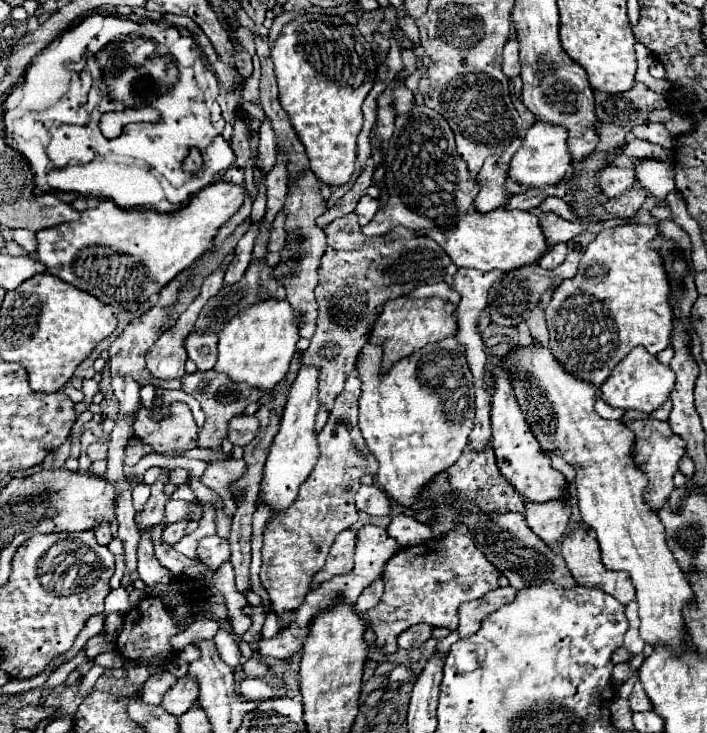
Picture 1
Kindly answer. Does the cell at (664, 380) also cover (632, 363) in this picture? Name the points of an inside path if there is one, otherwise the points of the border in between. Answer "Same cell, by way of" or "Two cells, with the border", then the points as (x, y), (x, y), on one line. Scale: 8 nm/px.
Same cell, by way of (648, 377)

